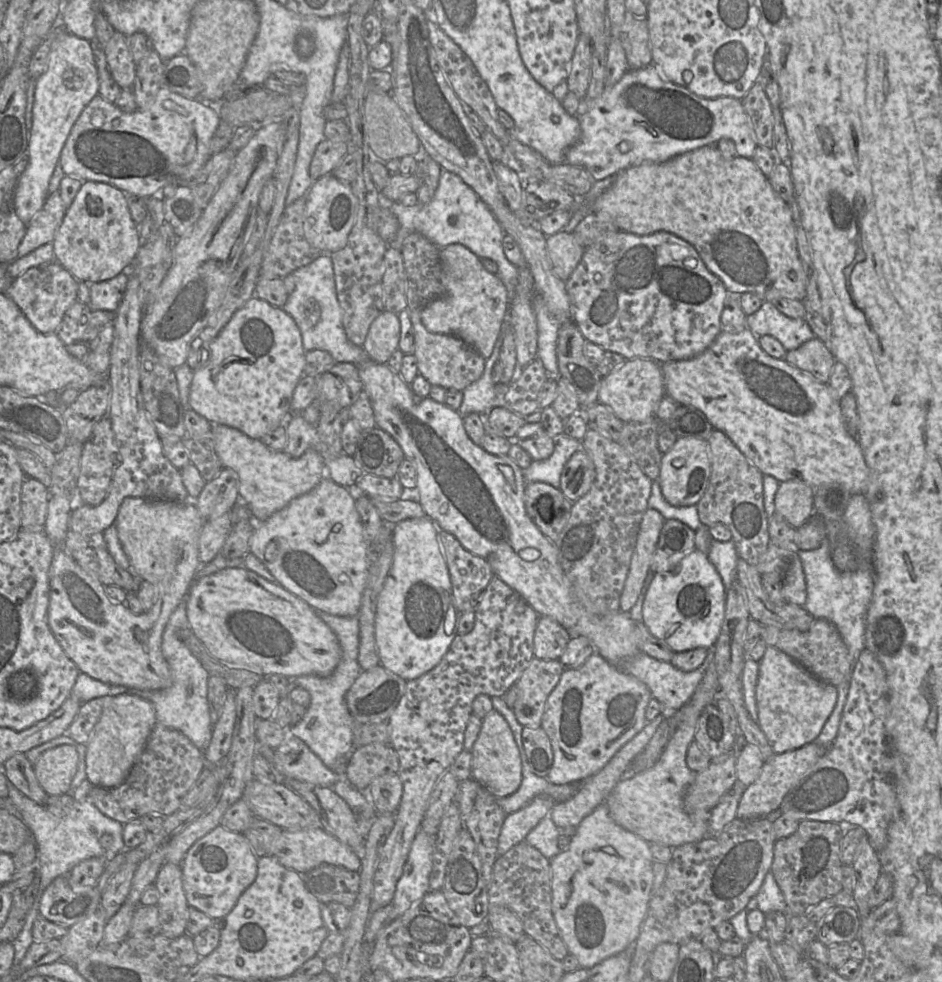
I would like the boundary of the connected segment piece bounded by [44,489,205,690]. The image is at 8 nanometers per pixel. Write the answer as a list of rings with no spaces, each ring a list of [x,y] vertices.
[[[50,489],[48,514],[44,532],[54,546],[54,556],[49,569],[48,623],[54,637],[76,664],[80,672],[106,684],[126,686],[140,690],[160,690],[171,684],[171,672],[162,650],[162,635],[170,616],[178,604],[187,597],[200,567],[199,536],[205,520],[191,501],[176,502],[141,497],[127,497],[120,505],[116,517],[116,529],[122,548],[130,562],[132,573],[140,580],[150,582],[157,594],[154,606],[142,614],[132,613],[126,604],[115,603],[105,593],[104,585],[82,569],[65,548],[64,541],[69,530],[70,513],[73,510],[75,490]]]

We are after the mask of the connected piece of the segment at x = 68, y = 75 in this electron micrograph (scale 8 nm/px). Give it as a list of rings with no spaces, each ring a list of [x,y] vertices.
[[[68,31],[57,32],[58,36],[51,45],[48,68],[36,81],[33,104],[32,128],[29,132],[28,149],[29,164],[19,176],[15,192],[14,207],[17,216],[26,225],[41,210],[49,194],[49,183],[59,163],[61,151],[72,127],[84,108],[99,94],[99,72],[93,56],[93,42],[77,37]]]

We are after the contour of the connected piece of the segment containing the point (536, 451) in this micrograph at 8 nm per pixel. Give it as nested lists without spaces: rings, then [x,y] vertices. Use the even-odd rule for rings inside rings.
[[[526,422],[518,430],[513,441],[534,461],[547,459],[554,451],[555,439],[547,434],[541,422]]]

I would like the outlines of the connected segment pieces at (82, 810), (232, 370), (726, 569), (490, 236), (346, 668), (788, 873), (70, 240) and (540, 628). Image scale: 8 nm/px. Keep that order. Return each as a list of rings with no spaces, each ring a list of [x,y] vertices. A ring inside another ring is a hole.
[[[7,779],[8,797],[19,811],[19,818],[30,829],[37,848],[38,877],[37,900],[28,911],[24,925],[16,939],[12,942],[15,950],[14,965],[18,965],[24,958],[28,948],[34,942],[32,927],[39,914],[40,898],[48,885],[59,876],[67,876],[81,861],[93,857],[105,858],[106,862],[125,849],[123,841],[124,824],[105,816],[100,810],[88,801],[61,805],[60,814],[53,814],[46,805],[39,805],[25,796],[15,785]],[[110,834],[113,842],[104,849],[100,844],[100,837]]]
[[[255,295],[238,309],[211,342],[209,363],[194,371],[190,386],[189,405],[211,424],[235,428],[252,439],[262,439],[266,434],[286,424],[294,389],[303,376],[306,351],[301,332],[283,308],[270,305]]]
[[[713,540],[707,556],[727,590],[737,579],[738,554],[734,542]]]
[[[441,169],[438,187],[428,204],[416,203],[405,207],[396,201],[383,198],[379,192],[379,205],[388,208],[399,222],[397,234],[388,246],[401,251],[404,239],[414,232],[422,234],[439,248],[452,243],[462,244],[479,258],[489,258],[497,264],[496,275],[507,290],[510,306],[518,281],[518,267],[514,266],[503,252],[504,231],[486,204],[458,175]]]
[[[316,611],[316,613],[337,636],[342,652],[341,659],[334,672],[328,677],[304,675],[290,679],[291,688],[301,687],[311,697],[310,706],[304,717],[290,730],[293,736],[302,740],[324,765],[331,769],[337,757],[349,755],[355,748],[353,733],[356,721],[347,707],[346,693],[362,671],[358,663],[359,620],[357,616],[341,617],[323,611]],[[312,718],[316,721],[309,729],[308,723]]]
[[[802,820],[792,835],[776,840],[771,872],[784,895],[789,917],[803,914],[843,890],[843,864],[840,859],[843,836],[839,823]]]
[[[97,181],[82,183],[53,241],[55,261],[78,281],[87,284],[128,272],[141,244],[138,224],[131,217],[127,195],[111,184]]]
[[[540,616],[534,633],[534,657],[559,659],[570,639],[570,633],[558,621]]]

